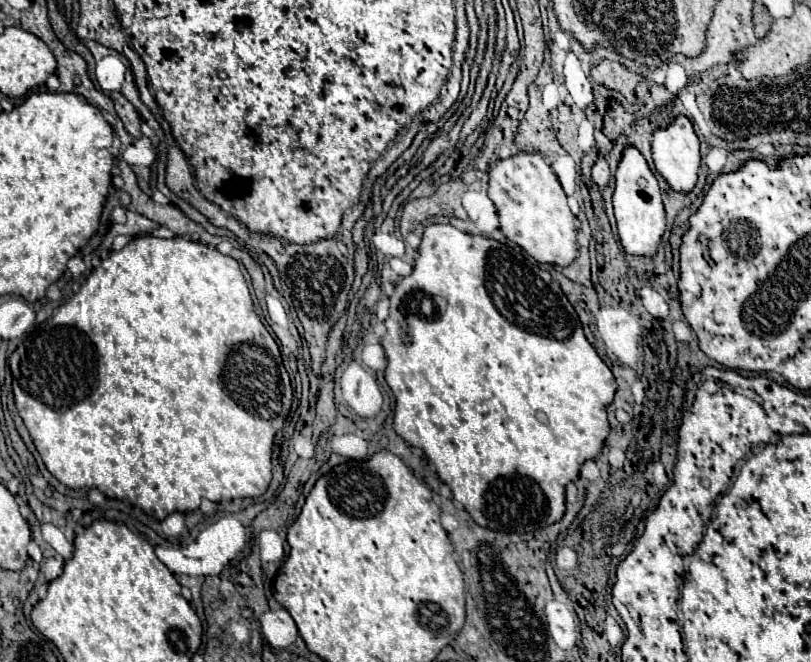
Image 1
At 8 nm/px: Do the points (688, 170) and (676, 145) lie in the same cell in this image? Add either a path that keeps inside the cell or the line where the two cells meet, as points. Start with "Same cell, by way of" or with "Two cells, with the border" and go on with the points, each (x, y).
Same cell, by way of (680, 158)

